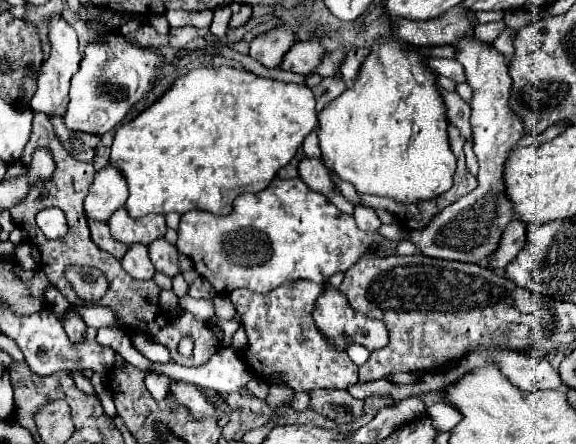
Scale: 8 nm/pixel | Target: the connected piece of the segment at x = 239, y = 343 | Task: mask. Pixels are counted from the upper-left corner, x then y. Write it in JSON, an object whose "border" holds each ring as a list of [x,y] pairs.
{"border":[[[243,326],[239,328],[239,331],[231,337],[231,343],[229,343],[229,349],[233,351],[233,353],[243,353],[245,351],[245,347],[247,347],[247,333],[245,333],[245,329]]]}

